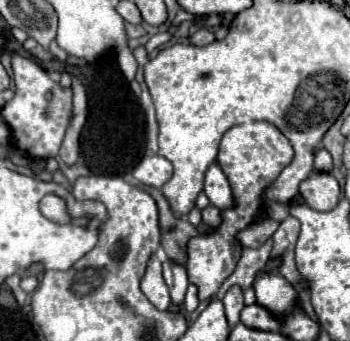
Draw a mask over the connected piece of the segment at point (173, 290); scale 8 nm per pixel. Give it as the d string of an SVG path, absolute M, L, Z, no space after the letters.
M168 260L164 262L164 280L170 288L170 298L174 306L182 306L184 304L184 296L188 290L188 274L186 268L180 268L180 264L168 264Z

